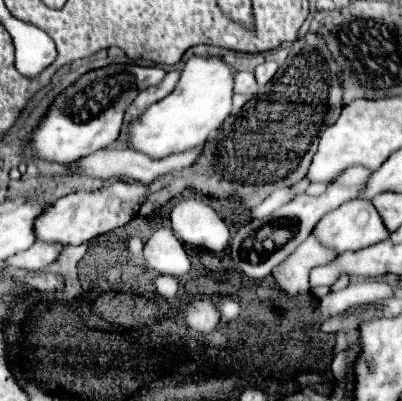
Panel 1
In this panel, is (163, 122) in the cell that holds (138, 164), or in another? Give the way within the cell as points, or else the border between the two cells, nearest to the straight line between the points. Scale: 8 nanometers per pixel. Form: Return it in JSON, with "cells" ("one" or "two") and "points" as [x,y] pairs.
{"cells":"two","points":[[124,144],[134,151],[145,153],[145,156],[150,156],[153,160],[164,160],[166,157],[188,152],[188,149],[205,144]]}

